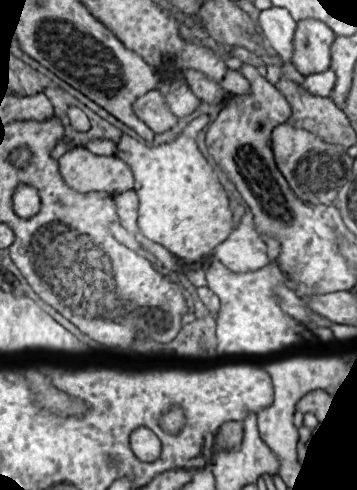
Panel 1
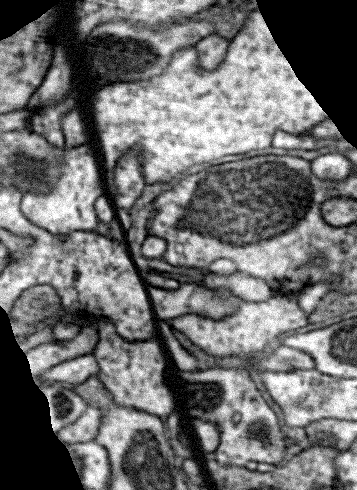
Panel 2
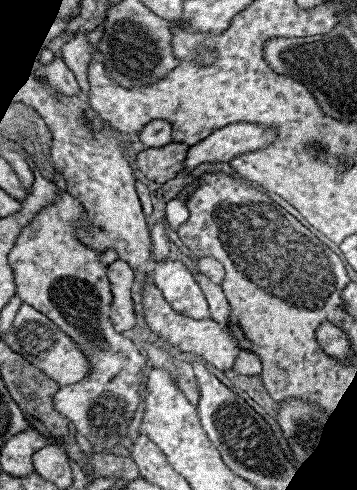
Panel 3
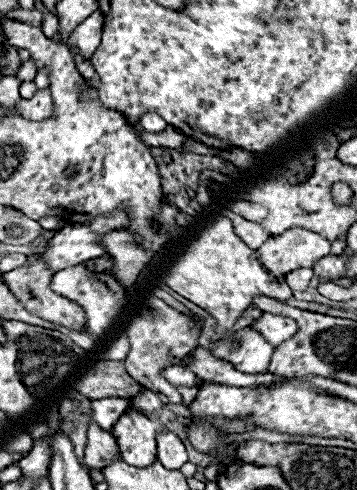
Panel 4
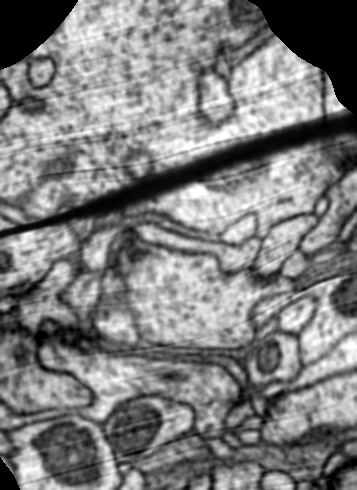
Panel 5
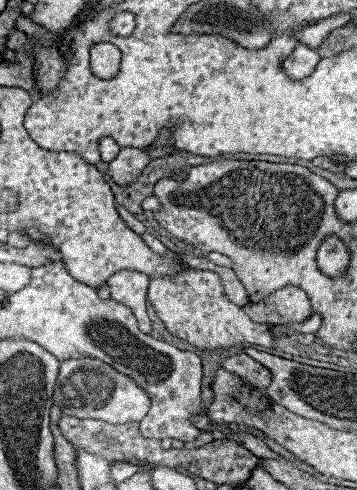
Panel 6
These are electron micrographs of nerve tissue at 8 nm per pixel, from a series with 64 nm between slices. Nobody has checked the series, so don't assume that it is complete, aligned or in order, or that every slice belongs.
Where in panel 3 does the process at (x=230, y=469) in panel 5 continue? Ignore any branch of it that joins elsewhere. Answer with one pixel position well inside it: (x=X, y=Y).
(x=15, y=460)

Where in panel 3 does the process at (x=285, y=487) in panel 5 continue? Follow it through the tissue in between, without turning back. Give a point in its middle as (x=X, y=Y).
(x=51, y=463)

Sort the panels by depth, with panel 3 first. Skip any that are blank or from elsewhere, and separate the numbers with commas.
3, 2, 6, 1, 4, 5

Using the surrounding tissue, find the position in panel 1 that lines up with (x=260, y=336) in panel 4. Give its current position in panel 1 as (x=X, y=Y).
(x=162, y=107)

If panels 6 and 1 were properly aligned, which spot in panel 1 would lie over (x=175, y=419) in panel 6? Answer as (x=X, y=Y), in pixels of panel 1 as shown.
(x=253, y=96)

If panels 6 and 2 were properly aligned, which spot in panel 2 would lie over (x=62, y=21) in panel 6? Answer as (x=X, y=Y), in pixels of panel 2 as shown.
(x=15, y=106)

